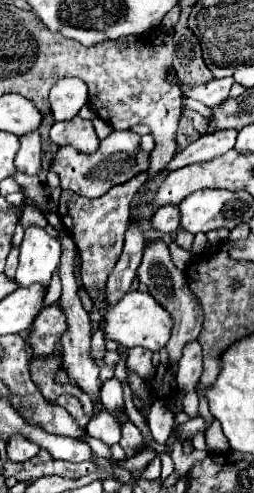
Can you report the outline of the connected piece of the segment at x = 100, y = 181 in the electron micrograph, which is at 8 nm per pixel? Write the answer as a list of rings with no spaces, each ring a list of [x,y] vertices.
[[[113,130],[105,140],[99,142],[99,148],[93,154],[77,152],[71,146],[57,148],[51,160],[51,172],[61,180],[61,188],[67,188],[85,198],[99,198],[109,192],[113,186],[129,182],[133,176],[149,170],[149,154],[141,150],[141,136],[131,130]]]

